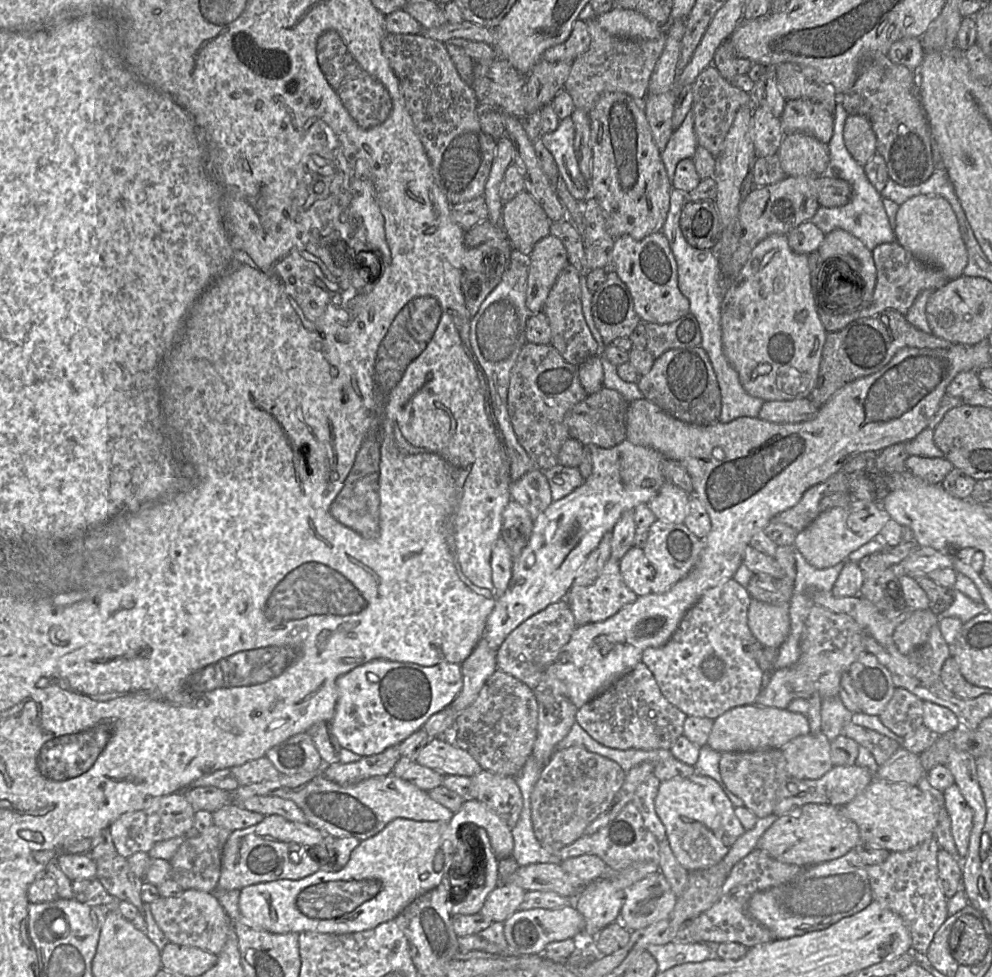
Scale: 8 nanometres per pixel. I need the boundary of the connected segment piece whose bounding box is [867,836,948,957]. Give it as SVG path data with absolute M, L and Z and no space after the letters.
M933 836L908 851L891 852L880 864L867 866L873 900L902 918L911 935L911 951L919 957L924 957L935 933L948 918L948 899L938 885L939 850Z

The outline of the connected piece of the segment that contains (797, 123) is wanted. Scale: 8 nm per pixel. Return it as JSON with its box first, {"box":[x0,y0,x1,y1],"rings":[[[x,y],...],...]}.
{"box":[780,99,833,145],"rings":[[[809,99],[787,100],[780,120],[785,134],[807,133],[827,145],[833,135],[833,113]]]}

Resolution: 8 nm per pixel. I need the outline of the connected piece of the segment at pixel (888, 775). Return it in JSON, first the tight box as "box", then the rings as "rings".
{"box":[874,747,926,786],"rings":[[[900,747],[883,765],[878,767],[874,773],[874,779],[917,786],[926,774],[919,755]]]}

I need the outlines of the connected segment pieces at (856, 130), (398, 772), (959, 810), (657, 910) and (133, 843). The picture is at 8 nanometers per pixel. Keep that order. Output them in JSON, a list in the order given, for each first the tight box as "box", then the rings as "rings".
[{"box":[843,115,876,166],"rings":[[[848,115],[843,127],[845,147],[864,166],[876,154],[876,136],[870,121],[861,115]]]},{"box":[389,759,445,792],"rings":[[[400,759],[389,775],[394,775],[397,778],[414,784],[426,792],[442,786],[445,776],[409,759]]]},{"box":[943,783,973,860],"rings":[[[955,783],[943,791],[943,797],[951,821],[951,833],[958,853],[963,860],[969,851],[973,811]]]},{"box":[619,871,677,932],"rings":[[[659,871],[652,873],[625,889],[619,922],[631,932],[645,928],[667,918],[676,902],[677,896],[672,891],[665,876]]]},{"box":[109,791,194,858],"rings":[[[182,791],[154,798],[148,807],[121,815],[109,827],[117,854],[128,858],[137,852],[148,852],[158,842],[183,835],[193,827],[194,813]]]}]

